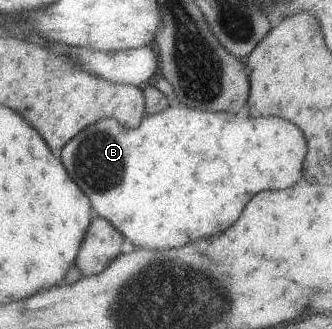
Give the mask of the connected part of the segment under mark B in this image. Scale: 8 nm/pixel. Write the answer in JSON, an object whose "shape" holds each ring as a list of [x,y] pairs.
{"shape":[[[176,104],[167,106],[164,110],[151,113],[140,120],[140,124],[133,128],[126,128],[120,122],[116,122],[114,118],[102,118],[96,120],[93,124],[86,126],[84,130],[80,130],[72,140],[68,140],[62,150],[60,150],[60,162],[64,162],[64,168],[68,172],[68,176],[72,178],[72,182],[86,194],[91,204],[92,212],[98,217],[102,217],[108,221],[121,236],[130,241],[136,248],[152,249],[152,248],[176,248],[196,238],[202,236],[210,236],[210,234],[220,234],[222,230],[226,230],[240,214],[240,210],[244,208],[244,204],[260,190],[280,190],[280,188],[288,188],[294,182],[298,181],[300,176],[300,168],[302,168],[302,158],[306,152],[306,142],[300,134],[300,130],[296,130],[296,126],[292,126],[290,122],[284,122],[282,118],[248,118],[244,116],[230,116],[228,113],[218,113],[216,111],[199,111],[191,109],[184,105]]]}

